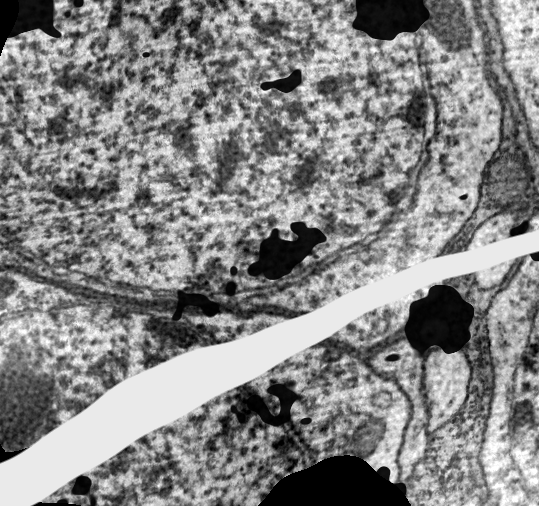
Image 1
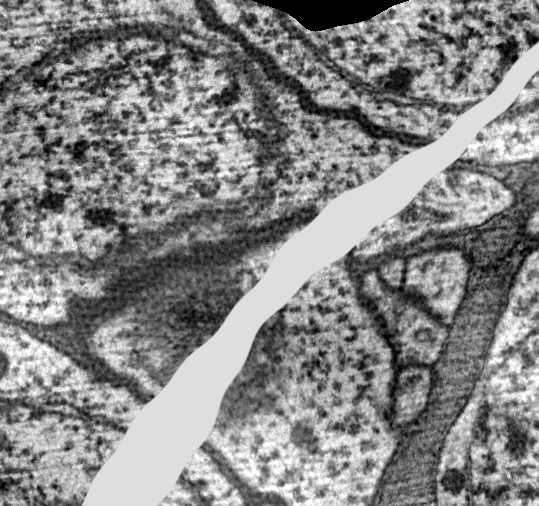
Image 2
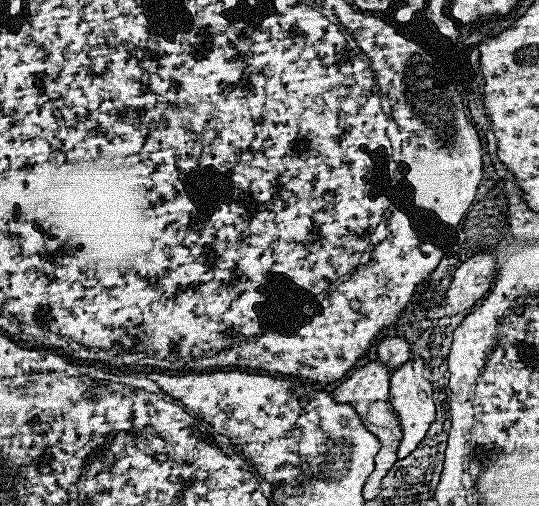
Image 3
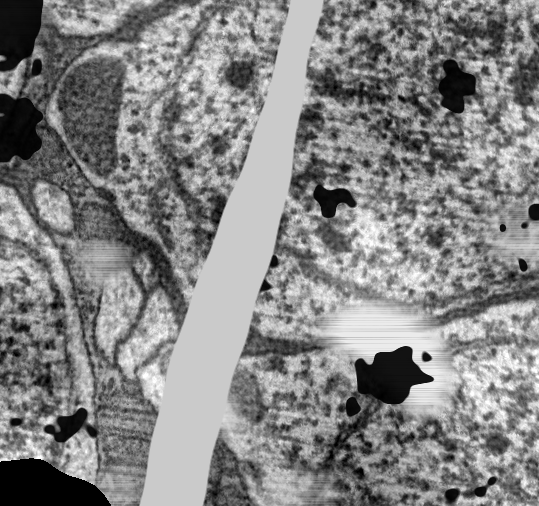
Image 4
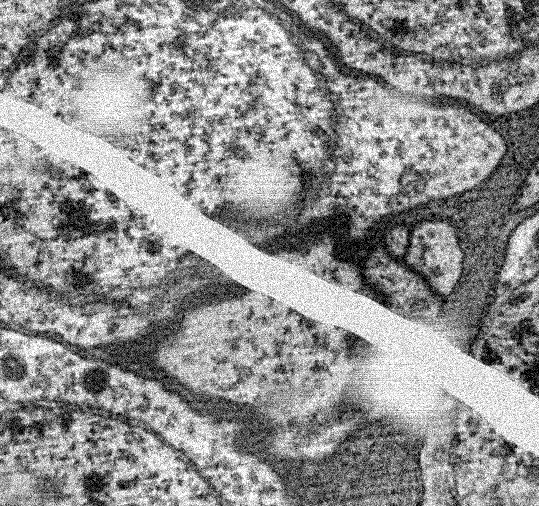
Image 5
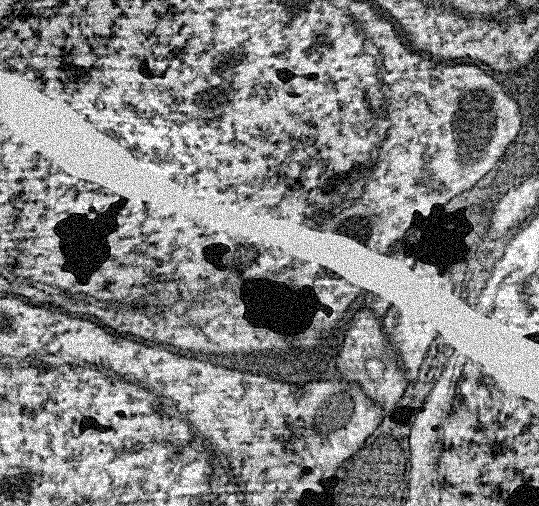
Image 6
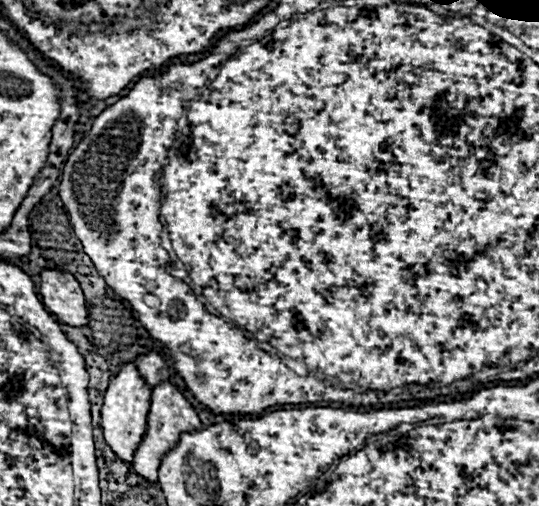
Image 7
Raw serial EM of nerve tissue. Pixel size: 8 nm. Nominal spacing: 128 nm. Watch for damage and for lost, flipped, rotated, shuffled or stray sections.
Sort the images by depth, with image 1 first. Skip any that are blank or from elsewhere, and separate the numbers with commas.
1, 3, 7, 4, 6, 5, 2

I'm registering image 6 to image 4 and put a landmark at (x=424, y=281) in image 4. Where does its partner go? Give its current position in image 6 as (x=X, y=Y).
(x=143, y=299)

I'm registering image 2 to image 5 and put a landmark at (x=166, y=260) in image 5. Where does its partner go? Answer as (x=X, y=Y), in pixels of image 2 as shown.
(x=145, y=257)

